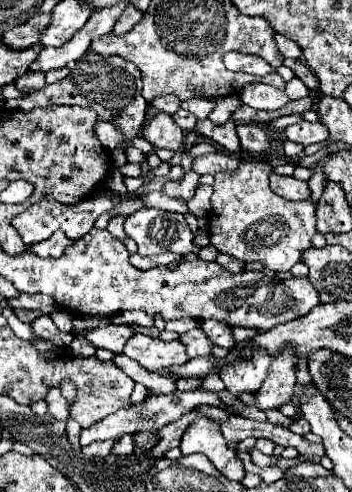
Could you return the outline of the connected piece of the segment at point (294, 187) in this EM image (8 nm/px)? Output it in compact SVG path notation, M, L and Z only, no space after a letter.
M270 174L270 188L274 190L274 194L292 200L292 202L300 202L310 198L310 190L308 190L308 182L302 180L294 180L292 176L278 176L278 174Z

